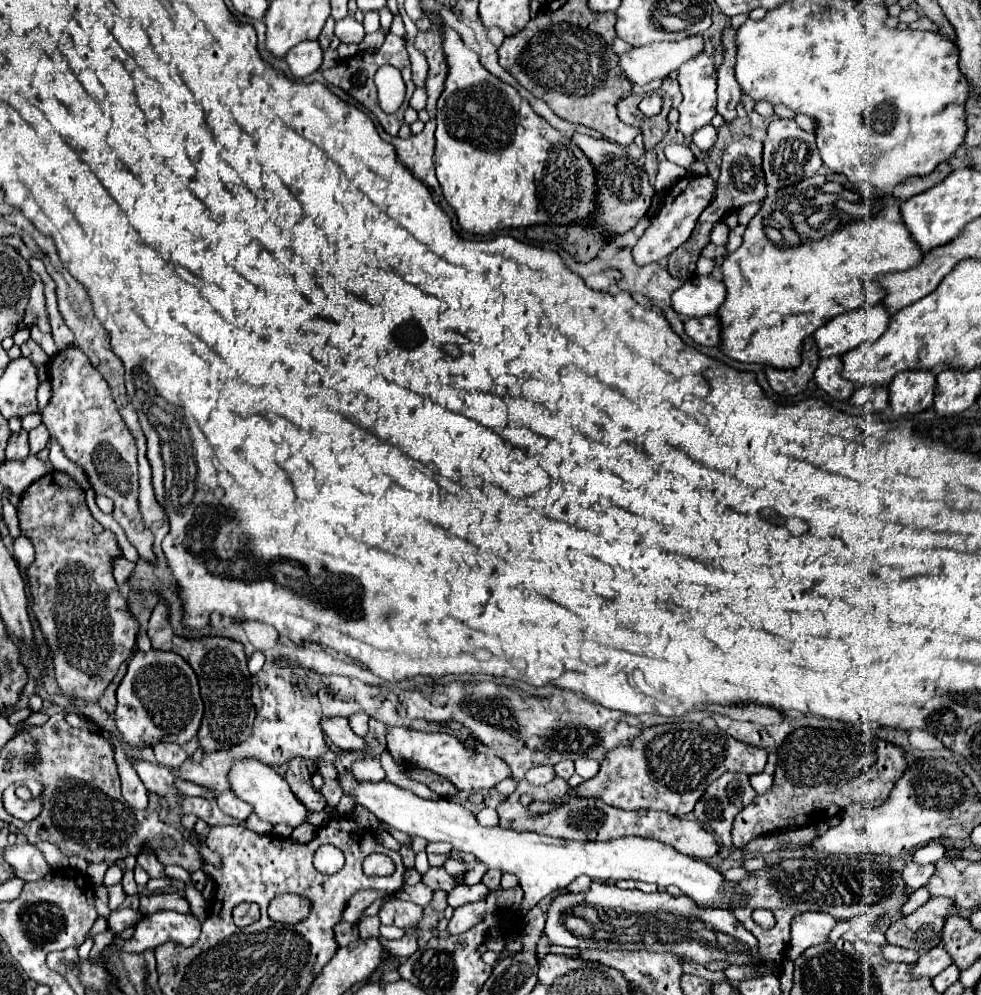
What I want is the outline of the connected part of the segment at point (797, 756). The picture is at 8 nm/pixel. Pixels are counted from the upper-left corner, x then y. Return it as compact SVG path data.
M797 728L777 748L777 768L771 790L757 794L753 804L737 814L731 832L733 844L745 846L757 836L825 822L853 802L869 806L881 804L905 768L903 750L869 732Z

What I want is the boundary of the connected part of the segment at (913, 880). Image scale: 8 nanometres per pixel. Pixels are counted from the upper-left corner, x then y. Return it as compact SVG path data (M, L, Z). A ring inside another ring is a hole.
M913 860L907 862L903 868L903 880L907 882L907 894L925 886L933 874L933 868L935 868L935 864L923 864L921 866L921 864L915 864Z

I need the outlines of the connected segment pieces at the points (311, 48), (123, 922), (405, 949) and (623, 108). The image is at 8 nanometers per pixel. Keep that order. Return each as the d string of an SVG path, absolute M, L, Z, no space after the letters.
M305 40L301 44L297 44L293 50L289 50L287 54L287 64L293 76L303 78L313 74L323 60L323 50L317 46L315 40Z
M119 908L119 910L111 912L111 916L109 916L109 928L113 932L121 932L121 930L129 928L131 924L135 924L139 920L141 920L141 912L129 910L129 908Z
M411 928L403 938L399 940L387 940L383 936L379 936L381 946L385 946L385 950L393 956L401 956L401 958L409 958L415 950L417 950L417 928Z
M635 94L635 96L627 96L625 100L619 102L619 108L617 108L617 116L621 122L629 124L629 126L641 126L643 124L643 114L639 112L637 104L645 98L645 94Z

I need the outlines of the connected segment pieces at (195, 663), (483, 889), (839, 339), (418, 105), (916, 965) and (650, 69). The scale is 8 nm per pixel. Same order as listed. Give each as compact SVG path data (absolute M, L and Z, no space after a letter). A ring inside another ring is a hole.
M165 602L155 604L153 614L149 618L147 634L151 638L153 648L171 650L183 656L199 676L201 696L205 702L205 716L197 734L199 748L203 752L213 752L241 744L251 734L255 720L255 708L251 702L251 674L247 670L247 656L243 652L243 644L221 636L203 636L203 638L177 636L169 624L169 606Z
M459 884L455 886L449 896L447 896L447 904L453 906L453 908L459 908L463 904L471 904L471 902L477 902L477 900L485 900L487 896L487 886L485 884L475 884L475 886L465 886L465 884Z
M881 304L857 308L839 314L817 328L813 332L813 340L817 344L819 358L843 356L863 342L875 342L889 324L889 312L885 310L887 308Z
M415 88L413 96L411 96L411 100L409 100L409 106L411 106L413 110L421 112L421 110L425 108L425 104L427 104L427 94L425 94L425 88Z
M937 946L937 948L921 954L919 960L911 964L909 972L913 972L913 976L917 976L917 978L935 978L949 964L951 964L949 952L943 946Z
M689 36L677 42L659 42L631 48L619 56L619 68L631 84L649 84L655 78L667 78L685 60L703 52L703 38Z

